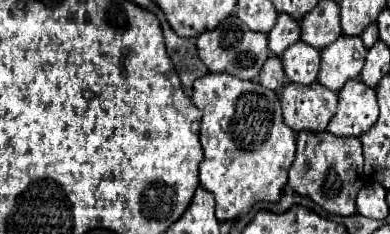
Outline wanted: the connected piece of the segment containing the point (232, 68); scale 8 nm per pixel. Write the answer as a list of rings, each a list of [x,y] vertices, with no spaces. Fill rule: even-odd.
[[[229,16],[223,22],[223,28],[203,32],[197,38],[197,50],[209,72],[227,72],[227,74],[241,76],[245,80],[257,80],[263,62],[271,56],[267,46],[267,36],[263,32],[253,32],[245,28],[245,24],[237,20],[237,16]]]

